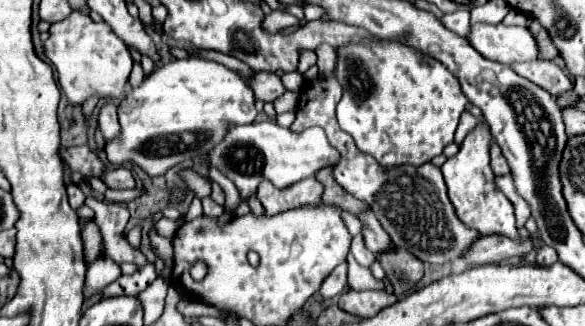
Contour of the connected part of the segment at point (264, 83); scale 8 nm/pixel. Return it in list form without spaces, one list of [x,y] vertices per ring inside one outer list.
[[[256,72],[250,80],[250,88],[254,88],[254,96],[264,102],[274,102],[286,92],[286,86],[282,84],[280,76],[272,72]]]

